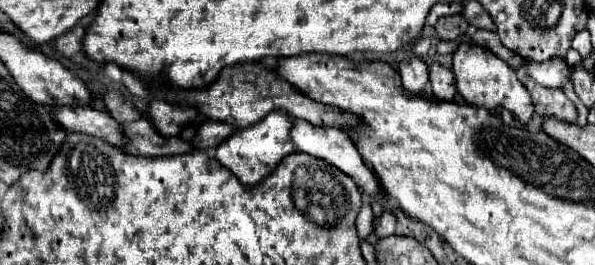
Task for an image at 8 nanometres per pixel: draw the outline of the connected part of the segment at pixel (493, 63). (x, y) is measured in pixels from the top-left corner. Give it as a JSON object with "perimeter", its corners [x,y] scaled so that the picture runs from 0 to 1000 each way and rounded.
{"perimeter":[[[780,143],[773,166],[773,181],[763,196],[763,294],[766,294],[766,332],[773,347],[773,362],[780,370],[783,392],[790,400],[807,400],[817,415],[827,415],[834,400],[847,400],[850,415],[857,415],[877,468],[887,468],[894,430],[897,430],[897,400],[891,385],[891,355],[884,340],[884,325],[877,317],[871,272],[847,226],[840,226],[832,204],[820,204],[815,189],[790,158],[787,143]]]}

